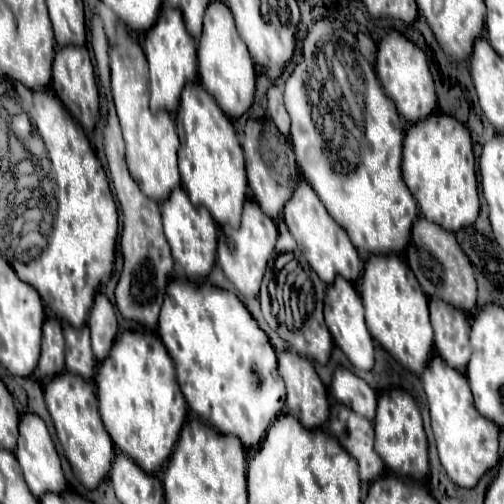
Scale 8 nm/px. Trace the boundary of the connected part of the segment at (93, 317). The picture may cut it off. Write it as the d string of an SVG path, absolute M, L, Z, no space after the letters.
M97 293L87 325L91 329L91 347L93 347L95 361L101 363L109 355L109 349L113 347L117 335L115 307L103 293Z

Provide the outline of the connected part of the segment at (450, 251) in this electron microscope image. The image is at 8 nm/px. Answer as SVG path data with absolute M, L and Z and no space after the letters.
M419 217L413 225L413 237L405 249L405 259L427 297L439 297L441 301L447 301L449 305L455 305L457 309L463 311L471 311L475 307L477 281L473 265L459 247L459 243L455 241L453 233L427 221L425 217Z

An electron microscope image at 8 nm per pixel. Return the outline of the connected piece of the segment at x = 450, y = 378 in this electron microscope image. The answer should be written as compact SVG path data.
M439 357L431 361L429 371L423 371L421 381L429 403L431 429L435 435L441 465L453 483L471 489L491 467L497 465L499 427L493 421L479 415L479 411L475 409L465 375L447 367Z

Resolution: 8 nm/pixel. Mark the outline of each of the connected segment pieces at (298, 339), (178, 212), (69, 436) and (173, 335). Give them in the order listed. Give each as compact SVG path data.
M317 291L315 311L313 311L313 315L309 315L305 319L305 323L299 331L289 331L287 327L279 325L277 319L271 315L271 307L261 307L261 309L263 309L263 315L265 315L269 327L275 329L299 355L325 365L329 361L331 349L333 349L333 339L323 321L323 303L321 301L323 299L319 297L319 291Z
M177 187L163 203L161 215L163 215L163 229L167 243L171 247L171 255L183 267L187 279L197 283L201 281L201 277L207 277L215 263L215 249L217 249L217 225L215 221L211 221L207 209L193 207L187 193L181 187Z
M59 373L45 385L45 403L51 413L57 439L63 447L63 453L75 473L75 477L89 489L95 489L109 473L113 457L115 457L115 447L109 437L109 433L103 427L103 421L99 417L99 407L97 407L97 397L95 389L91 383L83 381L79 375L71 373Z
M175 279L165 293L159 317L159 337L175 361L175 377L191 413L217 433L237 437L245 449L259 447L267 429L285 407L286 389L283 381L273 377L277 369L275 349L245 305L227 289L197 287L189 281Z

